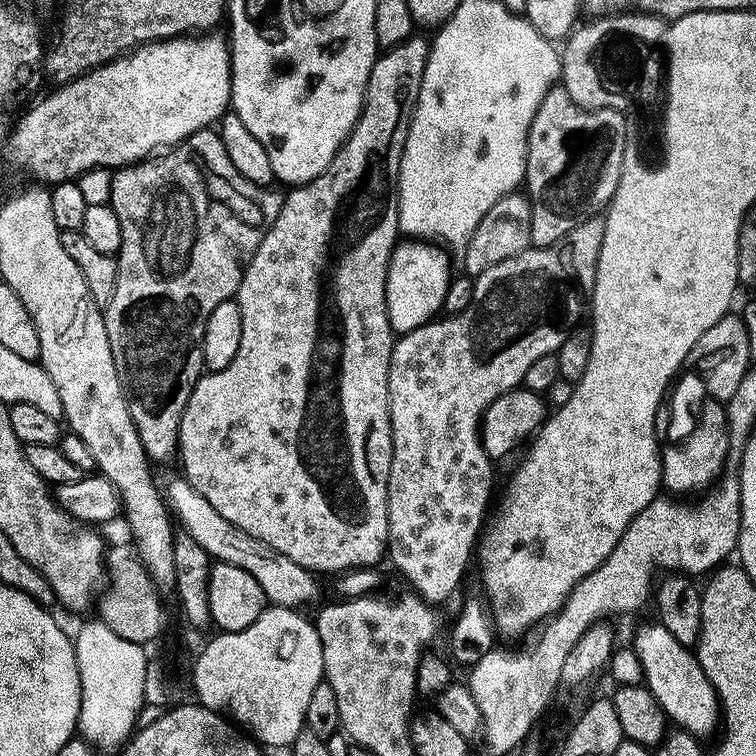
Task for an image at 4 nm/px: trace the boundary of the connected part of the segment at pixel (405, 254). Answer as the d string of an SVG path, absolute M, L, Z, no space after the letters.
M404 242L397 247L386 282L386 302L393 332L408 336L444 312L446 294L454 279L452 260L447 254L443 247L432 242Z

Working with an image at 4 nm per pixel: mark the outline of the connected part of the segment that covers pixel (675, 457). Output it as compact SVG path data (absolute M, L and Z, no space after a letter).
M709 402L702 411L701 420L694 434L680 443L669 443L662 452L662 484L677 497L684 498L687 492L711 489L725 475L724 463L728 452L733 451L732 435L728 429L728 410L723 403Z

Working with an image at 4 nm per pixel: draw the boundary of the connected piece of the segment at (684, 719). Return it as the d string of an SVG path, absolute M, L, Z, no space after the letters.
M659 622L648 624L636 636L636 656L642 662L646 687L660 704L669 721L697 738L705 738L722 724L720 699L716 697L706 670L702 670L697 653L687 648Z

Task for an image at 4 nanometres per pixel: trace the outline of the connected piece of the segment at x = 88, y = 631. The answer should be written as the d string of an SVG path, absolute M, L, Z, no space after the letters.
M95 623L86 625L80 637L77 635L74 640L82 682L78 732L100 752L112 752L115 748L116 751L123 749L141 723L140 711L146 708L144 695L150 656L144 653L147 652L145 645L126 642L126 638L118 638L110 626Z

